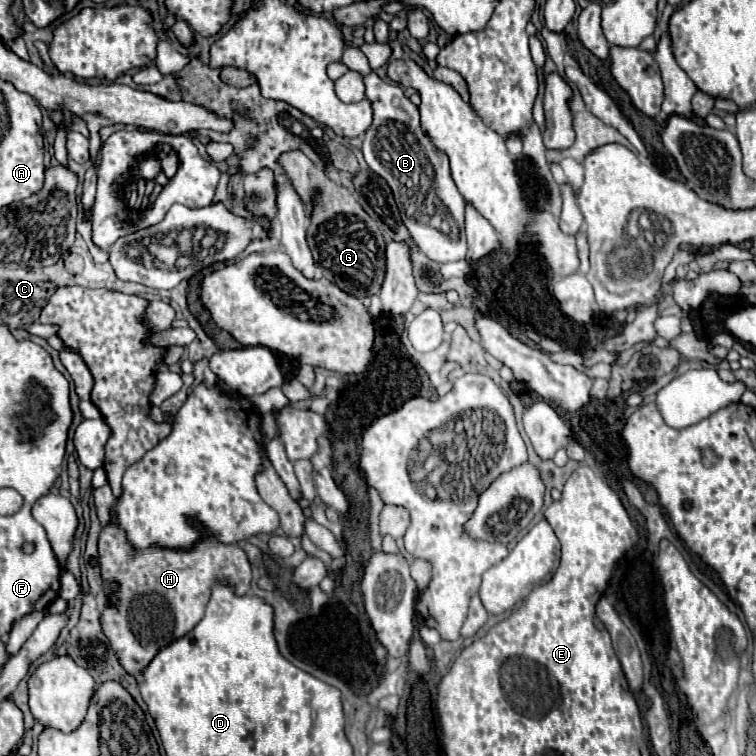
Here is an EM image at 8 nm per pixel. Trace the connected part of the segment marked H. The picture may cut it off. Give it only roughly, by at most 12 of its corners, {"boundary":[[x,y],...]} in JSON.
{"boundary":[[99,535],[119,583],[103,631],[135,677],[203,617],[215,579],[239,595],[253,571],[237,543],[135,549]]}

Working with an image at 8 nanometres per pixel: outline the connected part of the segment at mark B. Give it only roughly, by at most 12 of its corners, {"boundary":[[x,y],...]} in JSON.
{"boundary":[[365,75],[371,171],[417,247],[465,257],[449,157],[399,85]]}

